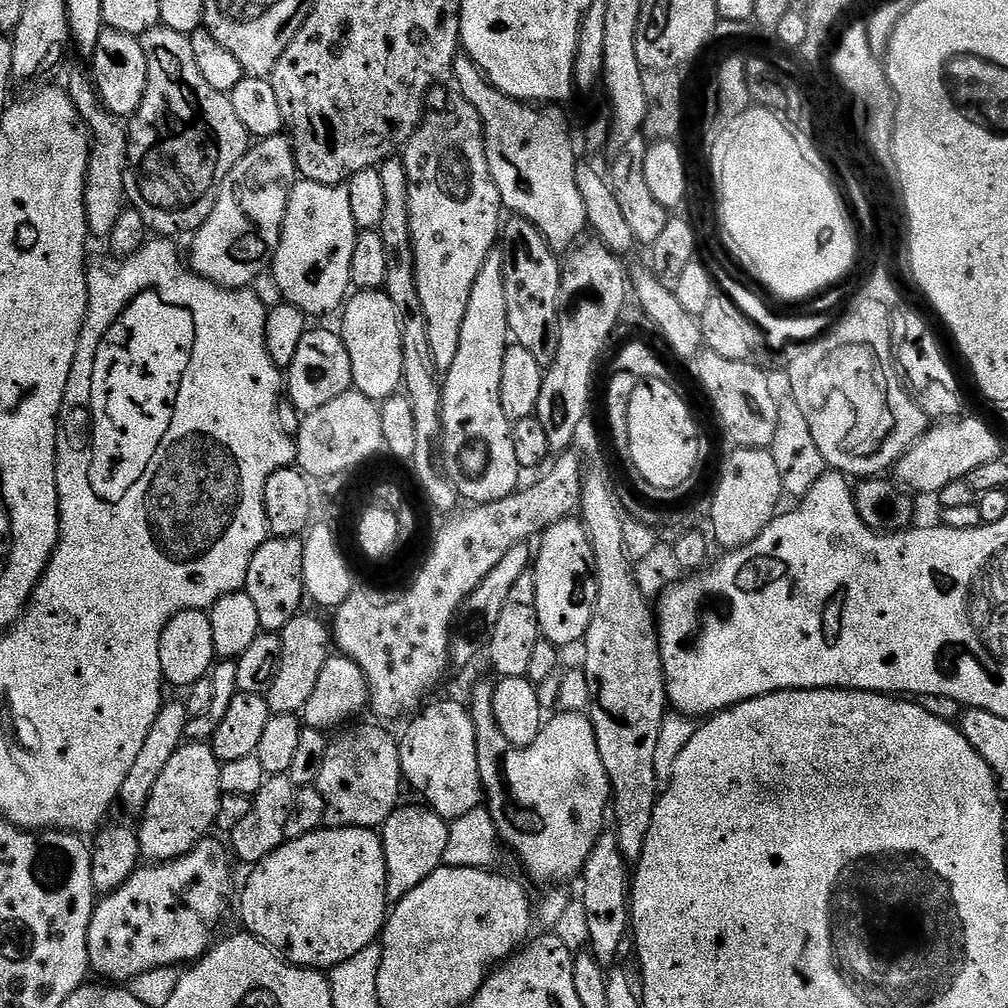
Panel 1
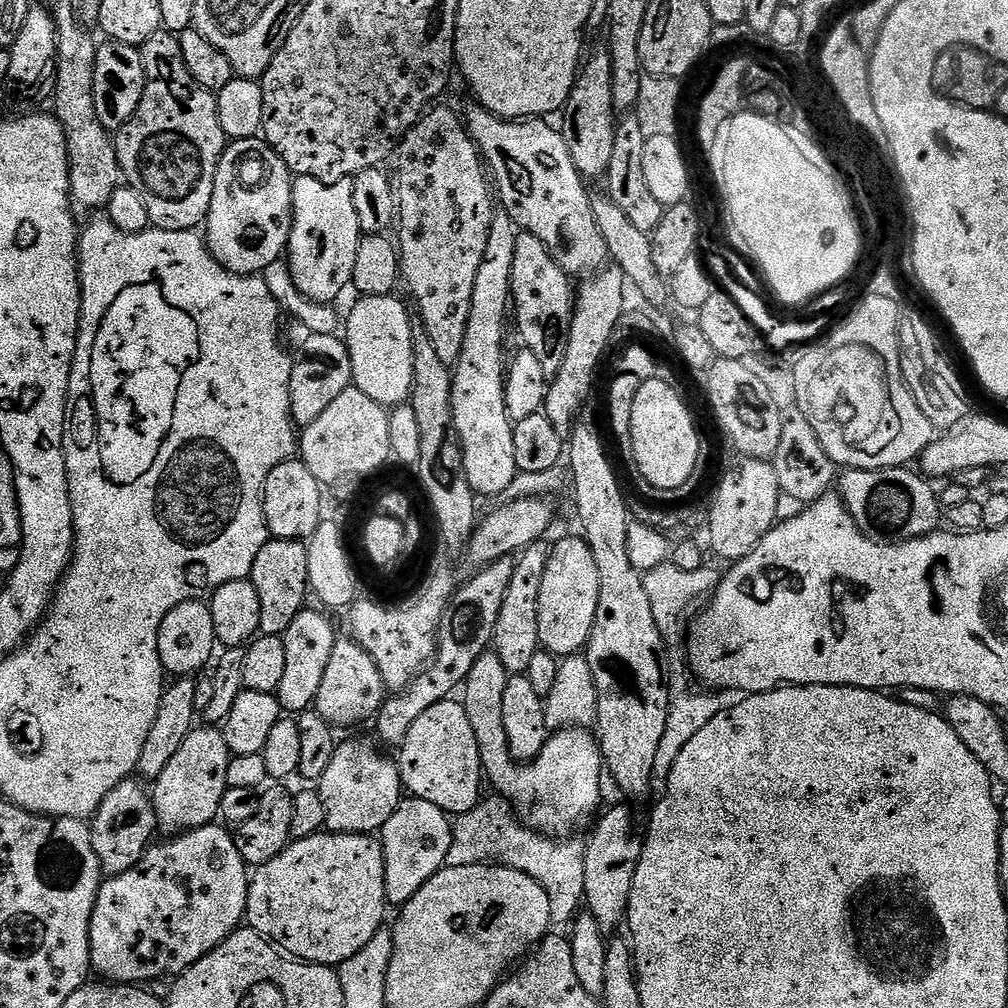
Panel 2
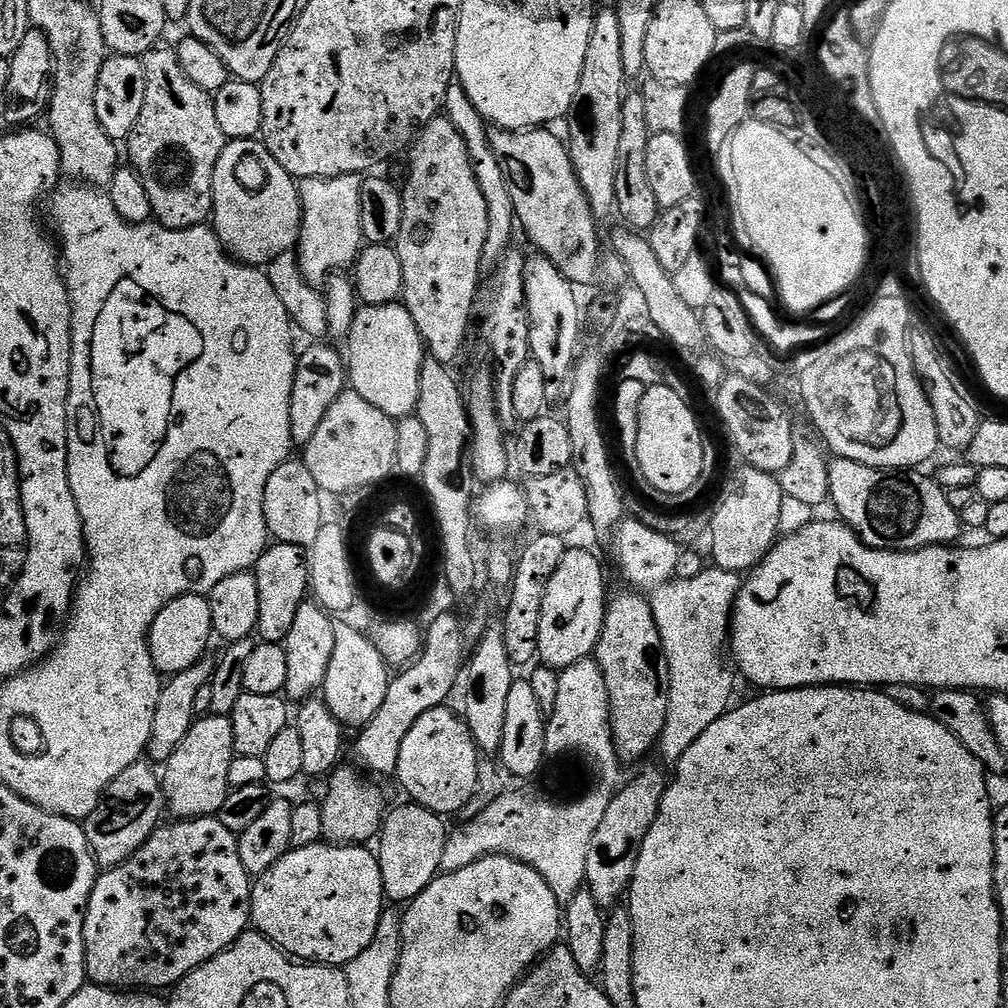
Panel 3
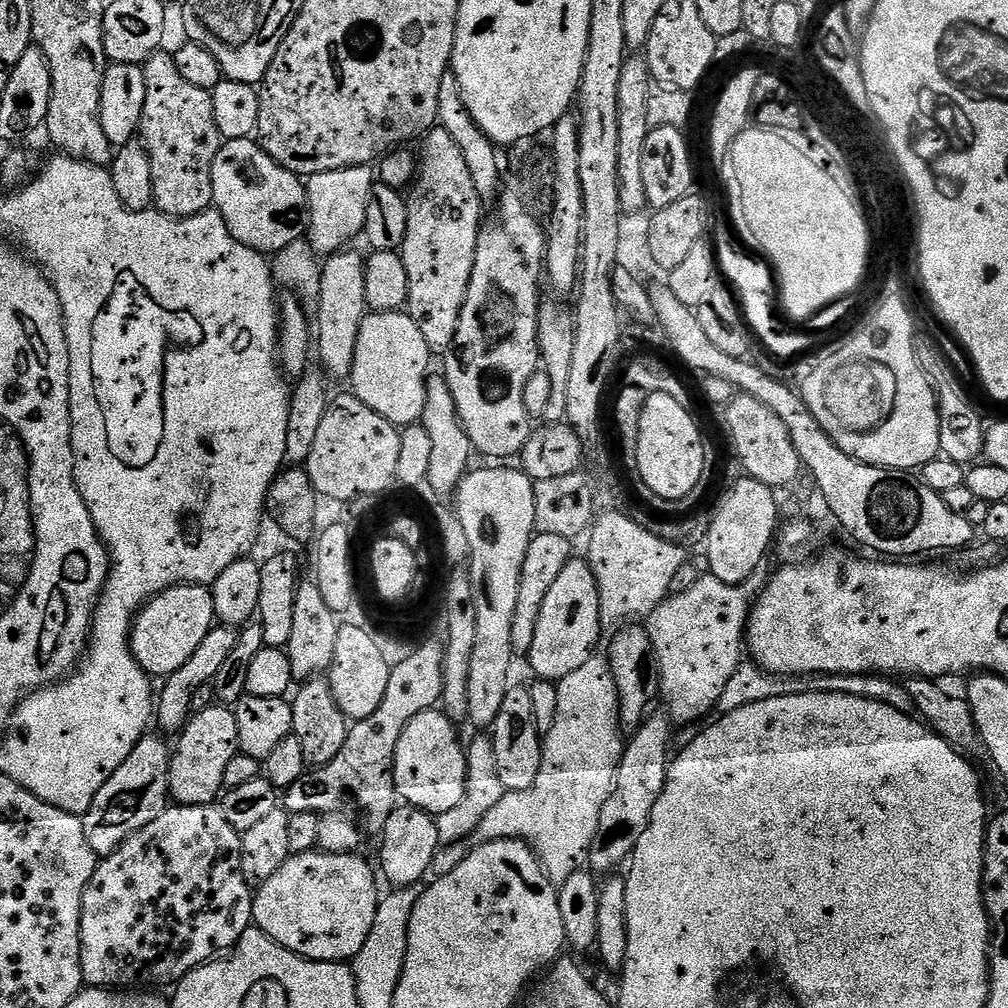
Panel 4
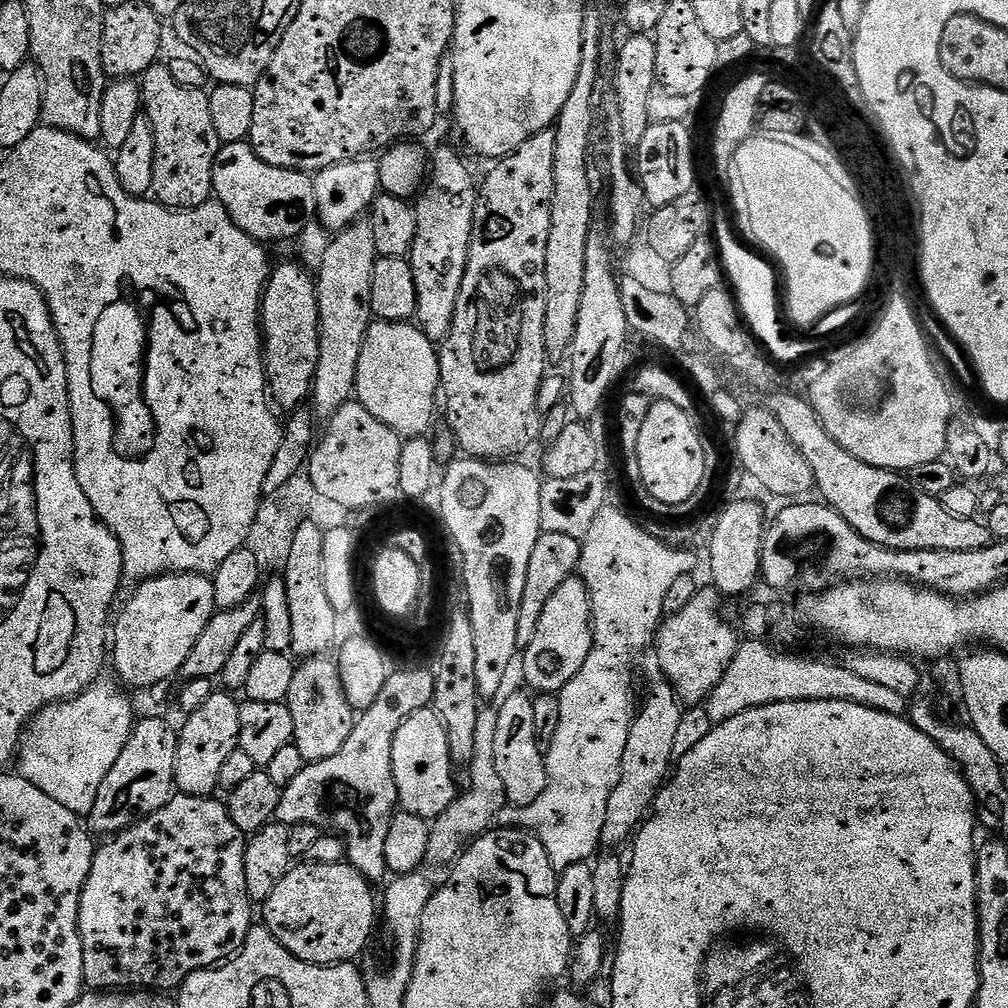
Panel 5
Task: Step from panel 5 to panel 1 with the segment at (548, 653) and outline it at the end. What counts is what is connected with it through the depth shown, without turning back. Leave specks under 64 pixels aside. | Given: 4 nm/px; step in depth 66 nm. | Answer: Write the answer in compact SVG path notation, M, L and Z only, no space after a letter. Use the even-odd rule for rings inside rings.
M569 518L551 524L539 537L540 552L534 556L534 575L538 602L536 613L541 637L557 646L579 645L590 626L594 602L598 594L596 585L596 559L590 538L579 519Z

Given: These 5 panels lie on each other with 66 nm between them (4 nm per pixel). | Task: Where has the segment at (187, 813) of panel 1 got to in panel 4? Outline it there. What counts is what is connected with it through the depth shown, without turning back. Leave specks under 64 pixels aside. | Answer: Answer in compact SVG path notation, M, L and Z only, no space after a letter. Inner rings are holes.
M213 706L195 713L184 725L179 733L176 748L171 753L168 762L168 790L171 799L176 804L189 804L190 806L202 806L203 804L216 804L225 791L224 775L230 758L234 758L240 752L238 742L238 722L235 711L228 706Z

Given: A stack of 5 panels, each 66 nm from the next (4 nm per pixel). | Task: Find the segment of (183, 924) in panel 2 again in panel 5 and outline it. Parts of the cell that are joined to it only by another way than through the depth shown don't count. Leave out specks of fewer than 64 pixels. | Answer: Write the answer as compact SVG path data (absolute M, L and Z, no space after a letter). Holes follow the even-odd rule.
M173 795L162 810L150 814L123 832L111 837L109 844L95 849L92 869L80 895L80 937L82 938L82 970L84 982L92 990L168 990L179 989L190 974L200 972L203 968L214 968L217 964L233 957L246 942L248 931L254 927L252 908L254 901L246 890L246 870L244 869L244 849L246 833L238 830L230 818L227 807L216 798L207 796Z

